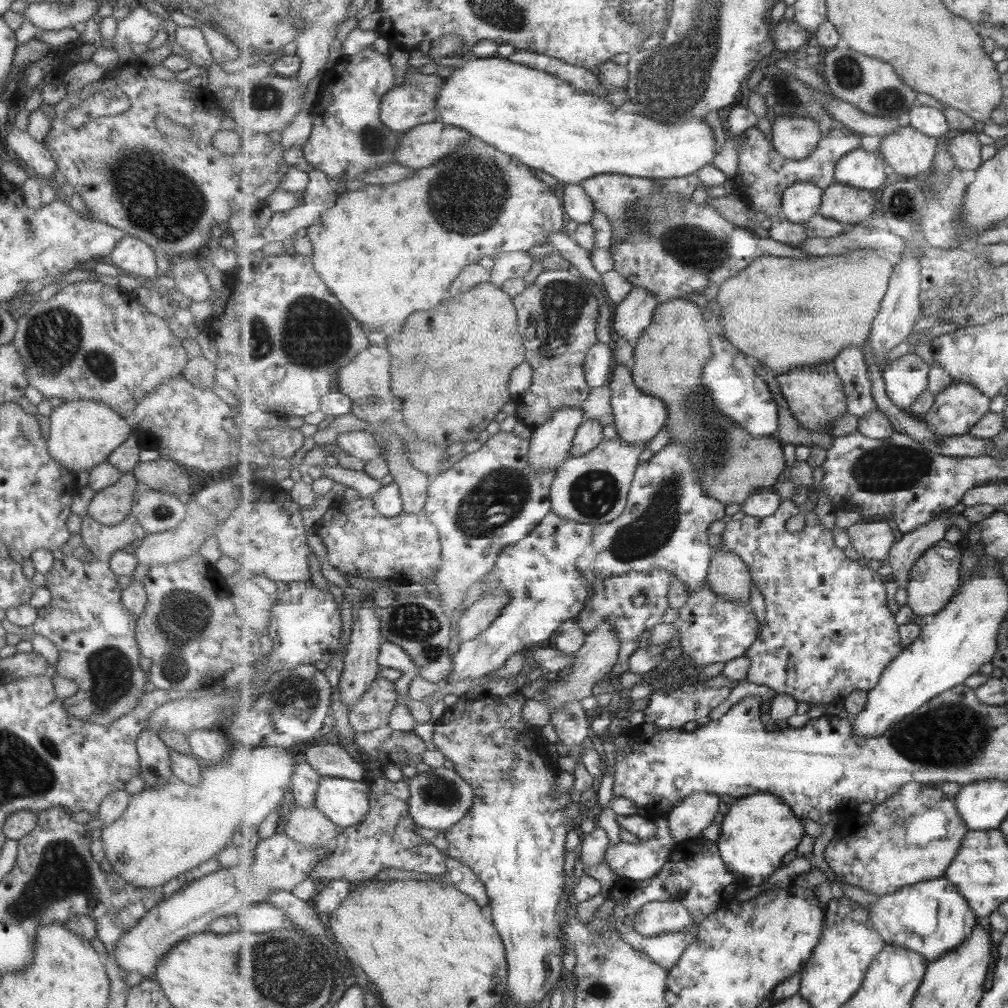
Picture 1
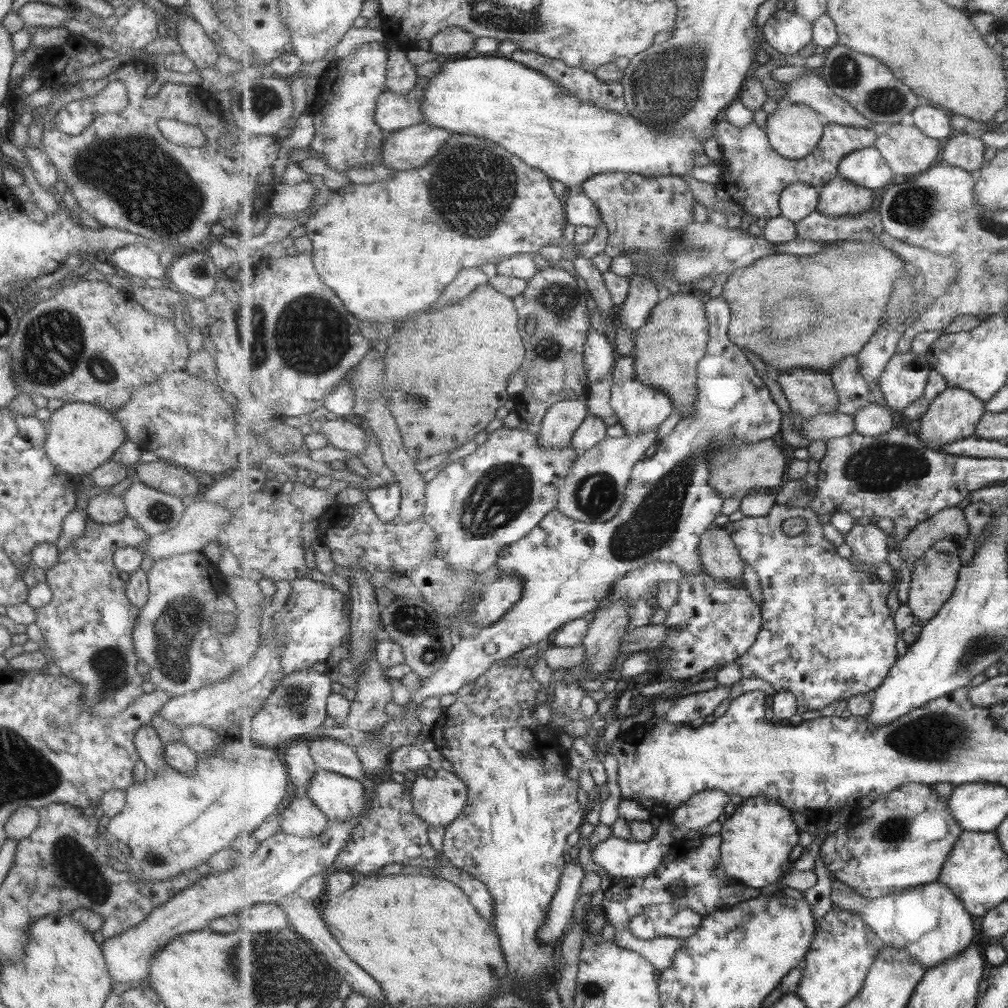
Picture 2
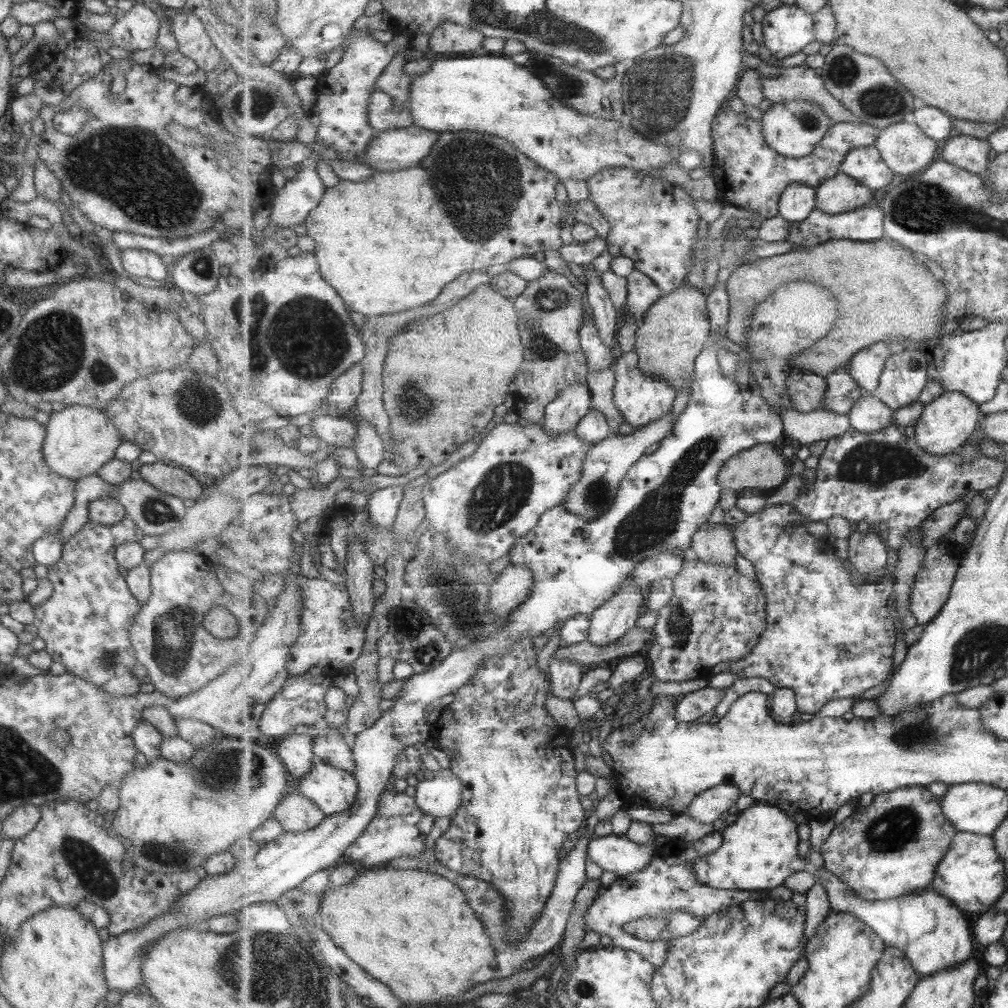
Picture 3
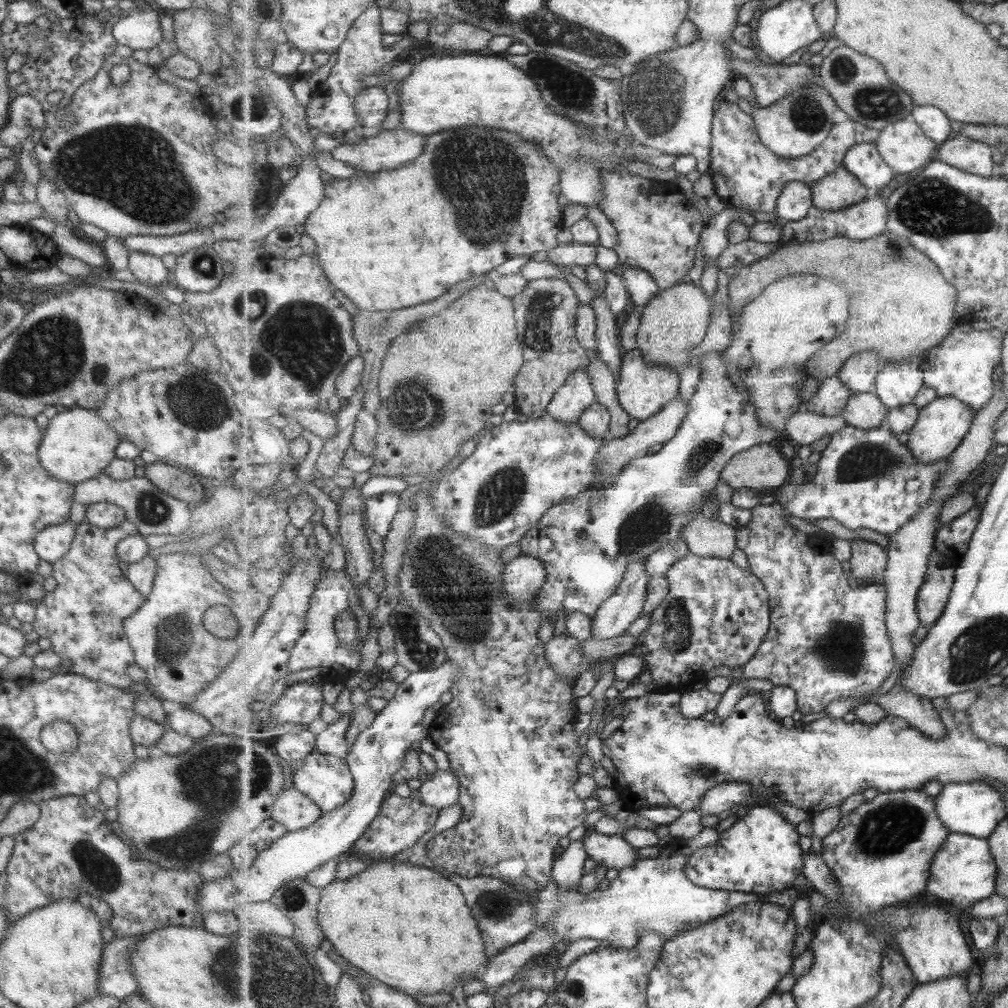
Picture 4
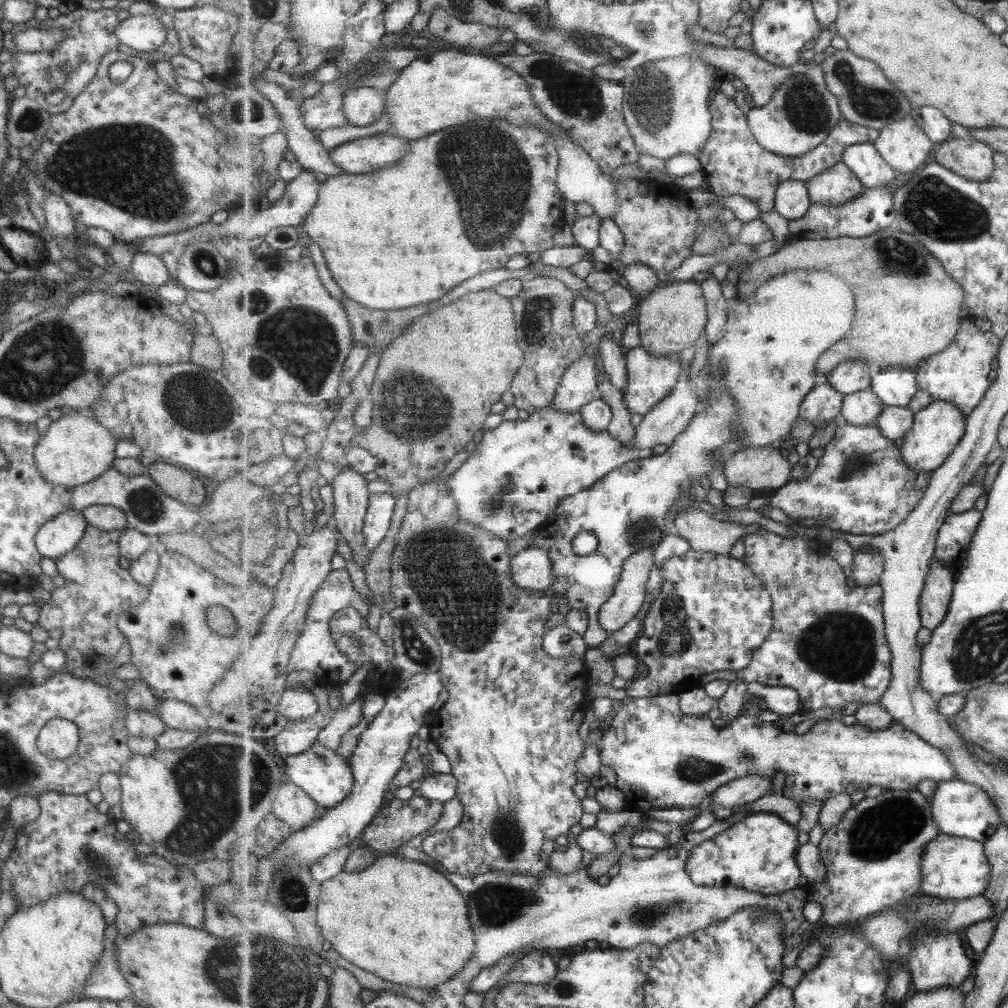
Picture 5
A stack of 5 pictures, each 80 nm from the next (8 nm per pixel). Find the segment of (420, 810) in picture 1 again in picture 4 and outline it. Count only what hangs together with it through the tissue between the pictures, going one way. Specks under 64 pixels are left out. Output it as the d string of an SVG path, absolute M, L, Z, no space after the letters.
M449 768L437 770L433 776L418 788L420 798L427 806L440 811L460 801L461 783Z

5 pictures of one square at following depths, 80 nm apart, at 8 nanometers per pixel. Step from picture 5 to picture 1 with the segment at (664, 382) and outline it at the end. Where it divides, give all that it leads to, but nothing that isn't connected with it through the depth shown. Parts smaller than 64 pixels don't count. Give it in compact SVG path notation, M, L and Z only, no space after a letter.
M624 364L618 365L612 374L610 382L612 391L612 404L614 409L614 426L618 437L623 442L633 447L641 447L641 444L649 444L664 430L669 420L669 408L657 397L647 395L641 391L634 382L632 371Z

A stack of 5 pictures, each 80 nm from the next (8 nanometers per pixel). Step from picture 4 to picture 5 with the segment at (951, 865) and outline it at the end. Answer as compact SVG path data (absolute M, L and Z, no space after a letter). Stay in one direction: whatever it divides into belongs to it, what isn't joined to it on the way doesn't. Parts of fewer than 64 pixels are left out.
M940 833L940 835L928 844L928 851L921 861L921 894L931 898L938 897L951 901L961 901L972 897L985 895L988 885L992 882L992 867L989 864L989 857L986 854L985 843L973 840L972 838L951 836Z

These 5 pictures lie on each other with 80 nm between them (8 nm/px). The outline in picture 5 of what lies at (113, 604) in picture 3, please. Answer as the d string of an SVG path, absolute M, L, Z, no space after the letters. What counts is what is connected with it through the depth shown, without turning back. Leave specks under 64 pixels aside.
M93 526L87 528L77 544L61 557L54 559L58 575L64 580L60 587L50 592L50 598L39 604L36 623L43 630L60 630L57 648L65 652L68 648L76 648L83 657L83 668L93 672L96 680L105 681L112 677L111 671L130 660L130 646L121 631L116 627L117 617L128 608L141 604L148 595L146 586L137 584L128 571L119 567L118 540L125 529L109 531L97 530Z

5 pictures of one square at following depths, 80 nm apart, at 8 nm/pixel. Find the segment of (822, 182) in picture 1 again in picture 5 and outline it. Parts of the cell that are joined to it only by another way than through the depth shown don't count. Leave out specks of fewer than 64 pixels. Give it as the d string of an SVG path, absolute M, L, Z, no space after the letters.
M719 87L717 93L715 93L715 95L712 97L712 105L710 106L710 109L712 110L713 113L713 120L712 120L713 132L711 133L711 138L707 141L707 144L705 145L704 151L702 152L702 154L700 154L700 161L702 162L703 172L705 172L706 174L705 180L707 185L709 186L709 190L717 196L731 196L731 195L744 196L745 198L752 200L759 207L759 210L762 210L763 213L768 213L776 210L776 195L777 195L777 190L779 189L781 183L791 179L800 180L800 182L809 183L809 181L812 178L815 178L820 174L823 174L825 171L829 170L830 168L833 168L836 164L839 164L840 162L844 162L843 160L844 152L850 146L861 143L874 144L874 142L880 137L881 134L881 131L875 130L873 127L861 126L858 125L857 123L851 122L850 120L843 118L842 121L832 130L832 133L829 134L829 136L825 139L825 142L817 146L816 149L813 149L811 150L811 152L808 152L807 154L800 157L786 157L778 154L773 154L773 151L767 150L759 141L756 140L756 136L755 134L753 134L752 131L752 126L749 124L747 109L740 108L739 106L737 106L737 102L733 100L733 97L725 96L725 94L721 93Z

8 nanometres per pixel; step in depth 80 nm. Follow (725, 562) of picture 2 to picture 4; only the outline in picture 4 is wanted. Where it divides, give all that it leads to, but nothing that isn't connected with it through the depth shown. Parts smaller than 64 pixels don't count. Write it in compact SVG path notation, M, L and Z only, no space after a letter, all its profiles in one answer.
M697 518L683 531L683 540L691 553L701 556L731 558L737 544L737 528L723 525L717 519Z

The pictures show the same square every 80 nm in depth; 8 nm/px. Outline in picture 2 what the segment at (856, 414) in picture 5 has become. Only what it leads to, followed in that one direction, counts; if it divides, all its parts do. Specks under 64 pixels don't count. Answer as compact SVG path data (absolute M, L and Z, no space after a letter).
M875 401L865 406L854 417L856 433L869 437L883 436L897 427L897 418L893 415L893 411Z

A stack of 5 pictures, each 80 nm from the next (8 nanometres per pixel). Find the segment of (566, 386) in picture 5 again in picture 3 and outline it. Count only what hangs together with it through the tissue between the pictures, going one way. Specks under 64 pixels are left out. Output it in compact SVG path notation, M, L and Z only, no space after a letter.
M588 384L565 388L557 401L551 402L543 424L551 435L563 435L576 431L581 420L589 414L593 406L593 392Z

